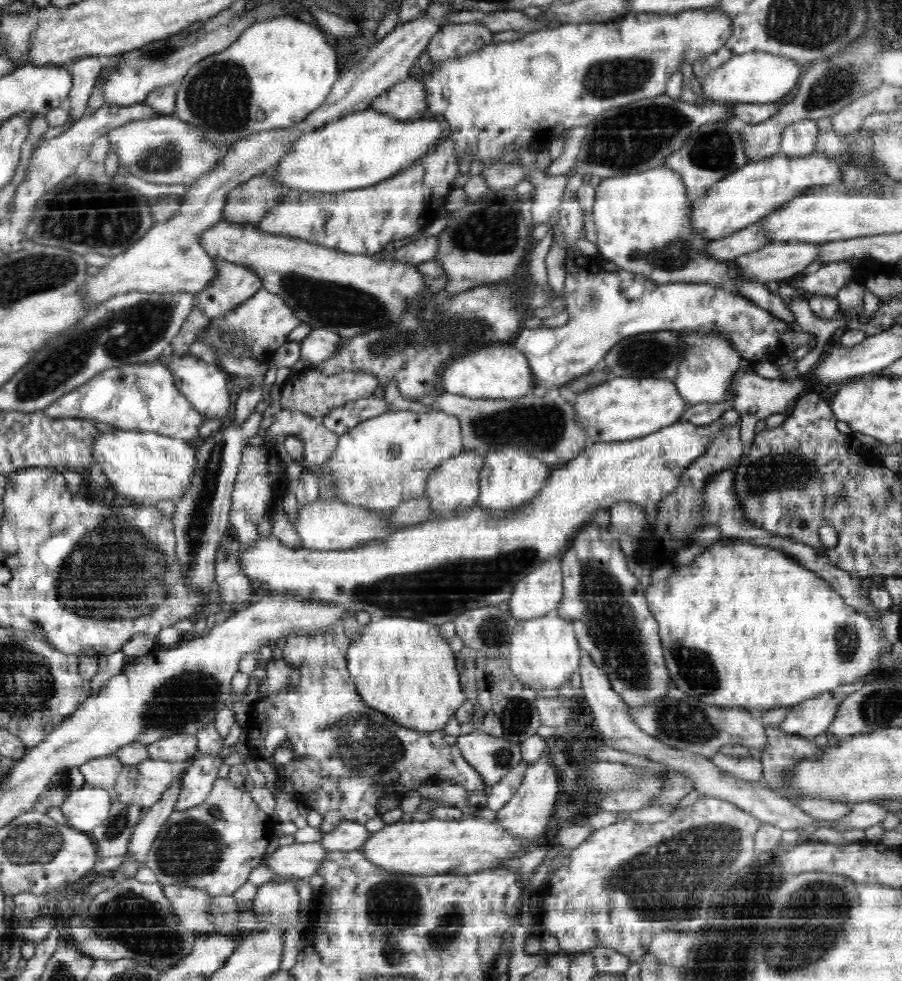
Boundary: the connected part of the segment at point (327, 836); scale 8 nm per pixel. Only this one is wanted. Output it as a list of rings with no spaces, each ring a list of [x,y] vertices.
[[[344,821],[337,828],[322,834],[319,843],[330,851],[350,852],[362,848],[372,833],[359,822]]]

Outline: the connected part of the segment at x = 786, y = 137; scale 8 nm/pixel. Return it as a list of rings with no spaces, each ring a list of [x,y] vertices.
[[[798,120],[783,132],[779,154],[787,157],[814,154],[820,135],[816,120]]]

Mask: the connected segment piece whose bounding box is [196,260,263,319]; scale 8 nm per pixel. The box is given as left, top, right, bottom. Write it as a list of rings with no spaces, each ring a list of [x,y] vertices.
[[[214,260],[216,265],[216,276],[214,280],[208,284],[206,290],[202,290],[196,295],[198,299],[198,307],[202,309],[202,313],[209,319],[220,317],[226,314],[230,309],[235,309],[241,302],[250,298],[257,290],[263,286],[262,279],[245,266],[227,263],[225,260]]]

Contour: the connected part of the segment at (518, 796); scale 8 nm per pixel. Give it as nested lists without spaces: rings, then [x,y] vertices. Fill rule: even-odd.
[[[540,756],[534,762],[534,766],[526,769],[522,784],[514,796],[500,810],[496,811],[495,820],[502,826],[502,829],[506,830],[506,833],[512,833],[514,837],[538,839],[549,830],[550,818],[552,818],[558,792],[560,792],[560,786],[558,786],[554,768],[546,756]]]

